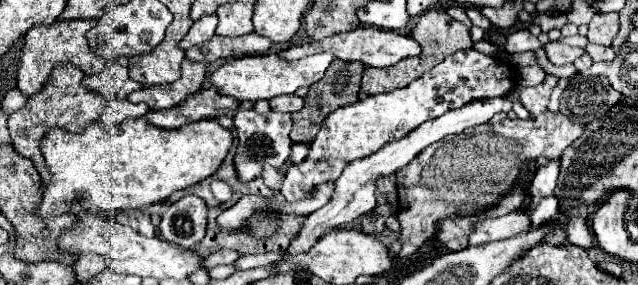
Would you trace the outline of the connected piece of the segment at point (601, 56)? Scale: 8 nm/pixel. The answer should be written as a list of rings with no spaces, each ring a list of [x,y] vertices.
[[[588,44],[586,52],[592,56],[594,62],[610,62],[614,58],[614,50],[612,48],[598,46],[598,44]]]

